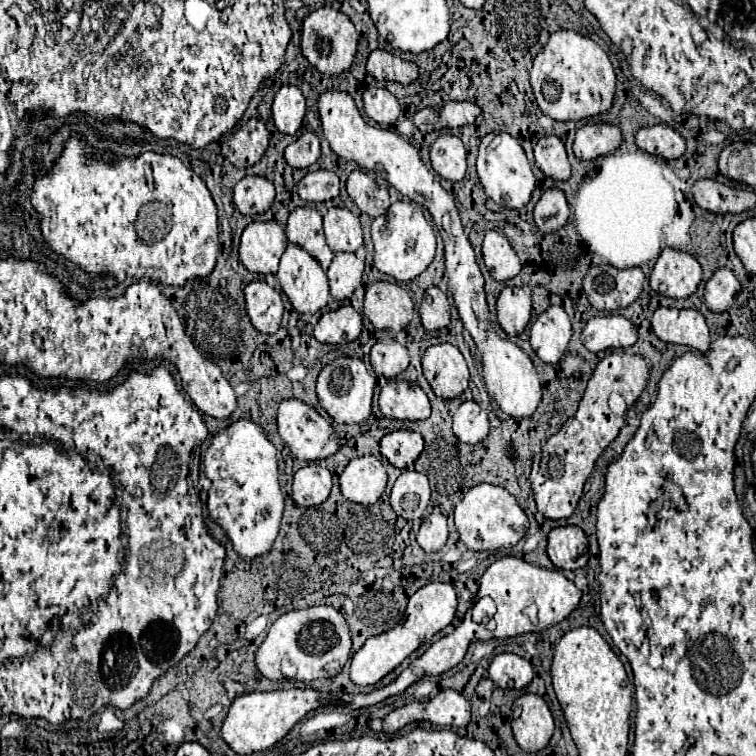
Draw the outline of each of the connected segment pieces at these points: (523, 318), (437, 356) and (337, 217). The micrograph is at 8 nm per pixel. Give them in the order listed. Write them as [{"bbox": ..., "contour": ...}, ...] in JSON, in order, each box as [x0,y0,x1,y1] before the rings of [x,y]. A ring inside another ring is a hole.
[{"bbox":[497,288,531,336],"contour":[[[505,288],[497,298],[497,320],[511,336],[519,336],[531,318],[531,296],[523,288]]]},{"bbox":[423,344,469,400],"contour":[[[437,344],[423,354],[423,374],[433,392],[443,400],[459,398],[469,384],[469,370],[463,354],[453,344]]]},{"bbox":[323,206,363,252],"contour":[[[331,206],[323,218],[327,244],[333,252],[357,252],[363,244],[363,228],[359,216],[347,208]]]}]

